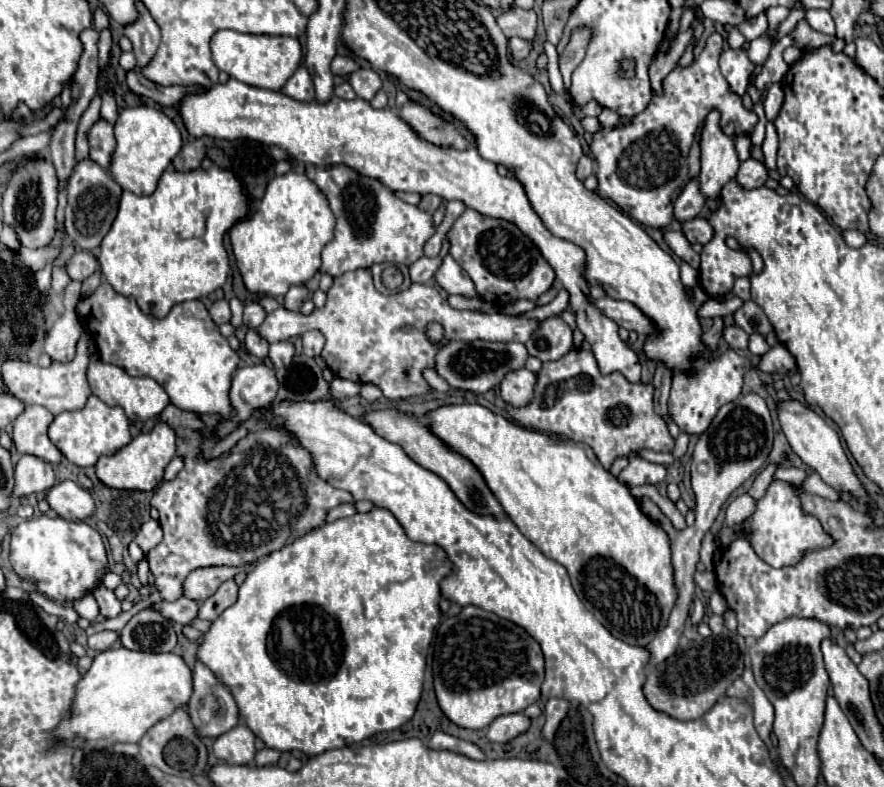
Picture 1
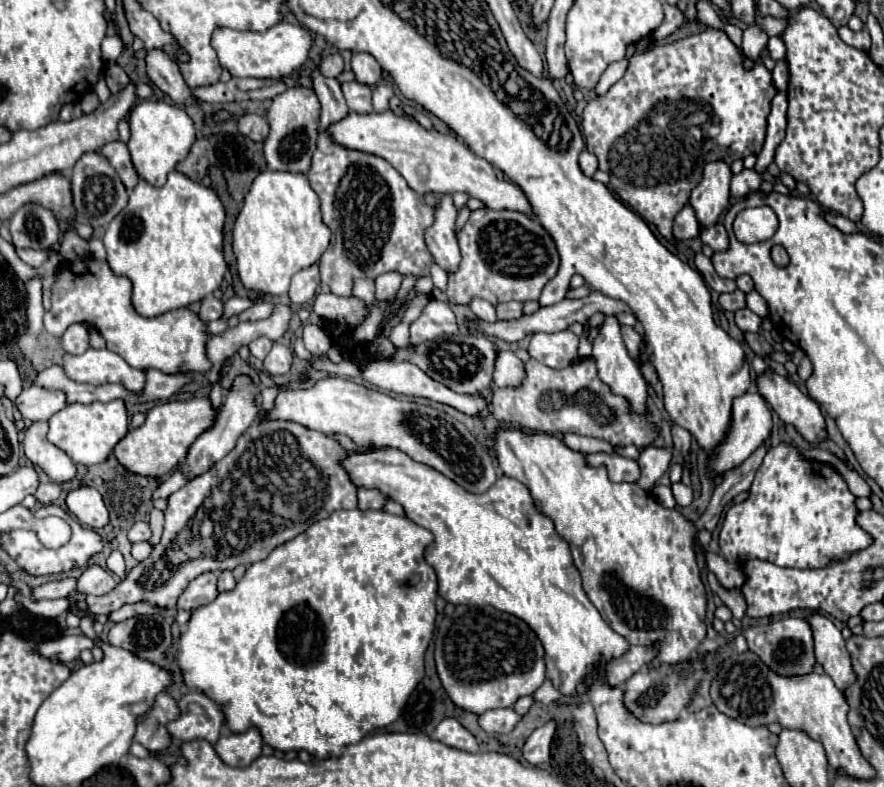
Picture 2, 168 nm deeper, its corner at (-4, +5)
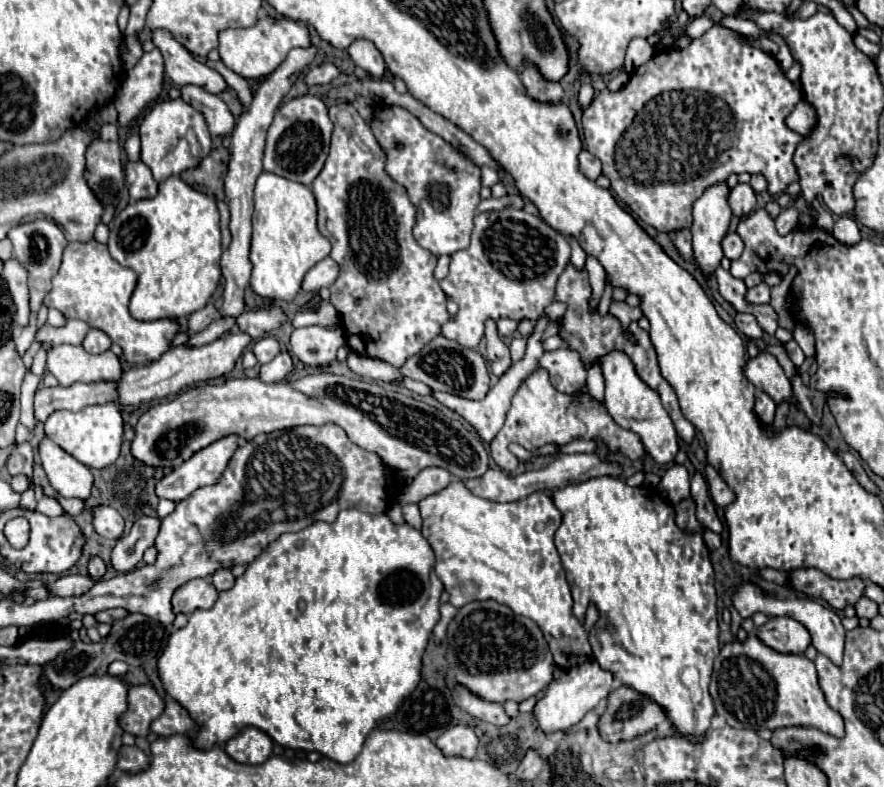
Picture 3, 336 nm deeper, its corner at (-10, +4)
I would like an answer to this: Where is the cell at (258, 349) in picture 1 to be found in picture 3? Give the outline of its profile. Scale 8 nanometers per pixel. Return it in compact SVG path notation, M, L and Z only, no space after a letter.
M261 337L261 339L257 339L257 343L253 345L253 349L251 349L253 353L255 353L255 357L257 357L257 361L259 363L269 363L281 349L279 349L279 343L277 343L277 339L275 337Z

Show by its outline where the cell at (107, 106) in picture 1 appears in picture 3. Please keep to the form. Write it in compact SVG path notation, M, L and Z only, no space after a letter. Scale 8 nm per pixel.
M137 135L127 137L127 141L123 143L123 147L125 147L125 151L127 151L129 161L139 161L139 155L141 155L141 143L139 143L139 137L137 137Z

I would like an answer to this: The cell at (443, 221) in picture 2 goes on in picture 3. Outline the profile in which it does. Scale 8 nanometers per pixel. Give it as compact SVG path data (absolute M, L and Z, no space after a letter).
M373 105L369 127L387 153L385 173L407 189L415 205L415 241L433 255L451 255L469 247L473 217L481 201L481 169L465 159L451 143L431 133L421 121L399 105Z

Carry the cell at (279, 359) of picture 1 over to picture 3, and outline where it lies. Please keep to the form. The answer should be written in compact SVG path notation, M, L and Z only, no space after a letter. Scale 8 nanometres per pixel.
M287 351L279 353L273 361L261 365L259 369L259 379L263 383L277 383L277 381L283 381L289 373L293 371L293 361L291 361L291 355Z

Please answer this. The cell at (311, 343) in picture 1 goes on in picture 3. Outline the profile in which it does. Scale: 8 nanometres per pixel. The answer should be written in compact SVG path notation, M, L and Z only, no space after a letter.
M303 327L291 333L291 353L307 367L331 365L343 343L343 329L327 331L323 327Z

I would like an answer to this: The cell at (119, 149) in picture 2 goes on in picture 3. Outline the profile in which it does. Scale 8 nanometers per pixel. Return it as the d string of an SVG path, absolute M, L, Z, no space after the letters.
M127 163L125 167L125 177L127 177L127 187L129 195L133 199L147 199L157 195L159 183L153 179L151 169L145 163Z

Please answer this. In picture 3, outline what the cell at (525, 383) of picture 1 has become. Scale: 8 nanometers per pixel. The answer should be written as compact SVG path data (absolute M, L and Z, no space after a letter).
M491 319L485 325L485 339L487 339L487 355L485 355L485 359L487 359L493 375L501 377L511 367L511 353L509 353L509 347L499 339L497 325Z

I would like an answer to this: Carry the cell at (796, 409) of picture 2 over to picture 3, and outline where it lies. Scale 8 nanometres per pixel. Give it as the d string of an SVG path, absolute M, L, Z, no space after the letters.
M759 351L757 357L751 357L745 361L743 375L757 387L763 389L767 395L771 395L777 403L789 401L795 403L791 383L783 371L783 367L777 363L777 359L767 353Z

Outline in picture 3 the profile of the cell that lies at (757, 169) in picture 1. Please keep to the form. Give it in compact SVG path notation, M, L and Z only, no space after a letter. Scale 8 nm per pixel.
M737 185L735 189L731 189L727 201L729 201L733 217L737 217L737 219L747 217L749 213L755 211L755 193L753 193L751 185Z

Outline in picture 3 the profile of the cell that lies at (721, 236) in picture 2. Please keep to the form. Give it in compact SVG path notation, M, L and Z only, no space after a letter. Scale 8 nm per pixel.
M727 233L723 239L723 251L725 251L727 259L731 259L731 261L739 259L743 253L743 239L737 233Z

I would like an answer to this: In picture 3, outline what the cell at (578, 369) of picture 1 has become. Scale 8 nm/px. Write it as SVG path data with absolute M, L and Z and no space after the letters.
M537 369L515 391L511 399L511 407L507 411L505 425L501 427L497 437L491 441L491 457L501 469L511 471L511 453L507 449L509 443L519 443L521 447L535 451L547 443L565 445L573 439L599 439L609 449L623 453L631 461L637 461L645 455L639 437L627 429L621 429L611 419L603 403L595 403L587 391L581 395L563 395L555 391L551 387L547 371Z

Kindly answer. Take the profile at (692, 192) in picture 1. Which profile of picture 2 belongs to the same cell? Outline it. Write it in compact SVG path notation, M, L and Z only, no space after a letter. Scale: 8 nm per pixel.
M685 204L683 210L675 216L673 234L675 234L677 240L687 240L687 238L693 238L693 236L699 234L699 222L697 222L693 206Z

